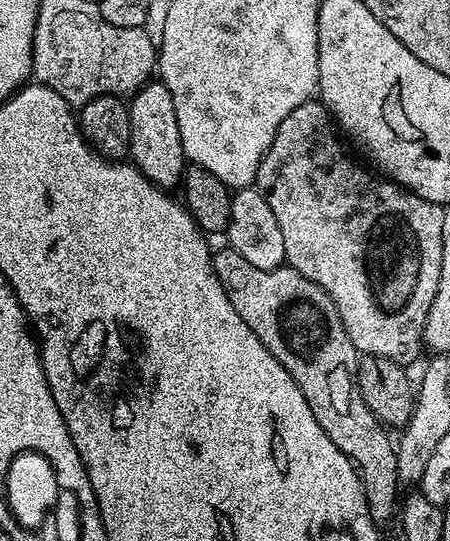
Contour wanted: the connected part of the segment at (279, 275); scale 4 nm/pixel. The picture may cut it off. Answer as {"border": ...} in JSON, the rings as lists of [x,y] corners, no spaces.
{"border":[[[229,246],[216,251],[213,256],[215,273],[225,286],[233,310],[241,314],[245,326],[261,338],[265,350],[289,370],[293,382],[305,394],[313,418],[333,438],[333,446],[348,456],[359,472],[359,480],[365,490],[365,502],[376,524],[392,523],[400,503],[401,481],[397,474],[396,445],[387,435],[388,429],[373,414],[359,389],[359,361],[361,353],[353,346],[337,306],[317,282],[309,282],[305,274],[297,274],[289,266],[261,270],[245,262]]]}

